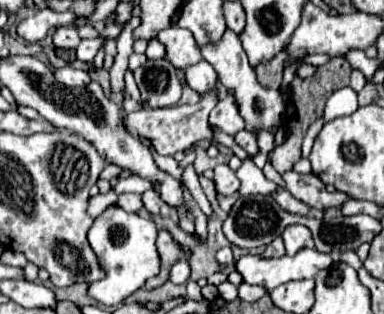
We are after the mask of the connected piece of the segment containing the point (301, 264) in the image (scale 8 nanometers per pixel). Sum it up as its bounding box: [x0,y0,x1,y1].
[235,250,333,292]

